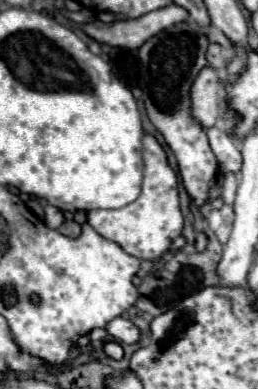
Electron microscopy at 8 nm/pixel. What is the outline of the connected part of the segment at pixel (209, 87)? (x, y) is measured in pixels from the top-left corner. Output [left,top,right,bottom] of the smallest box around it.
[191,67,221,127]

